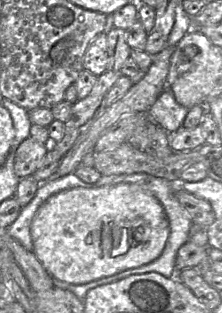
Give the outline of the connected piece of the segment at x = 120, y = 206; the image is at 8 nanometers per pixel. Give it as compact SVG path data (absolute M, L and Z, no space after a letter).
M74 174L60 177L60 189L65 189L42 205L31 225L33 252L53 279L86 284L148 264L162 254L170 232L169 222L153 195L128 183L66 188L66 181Z

